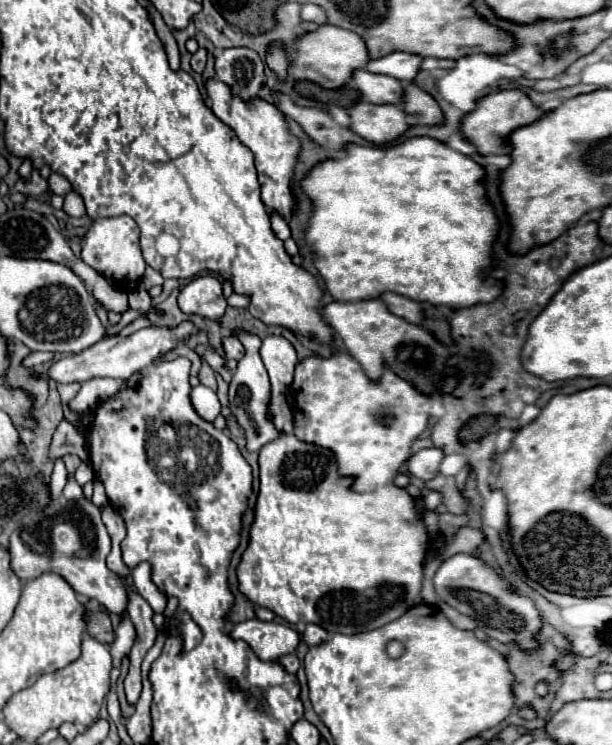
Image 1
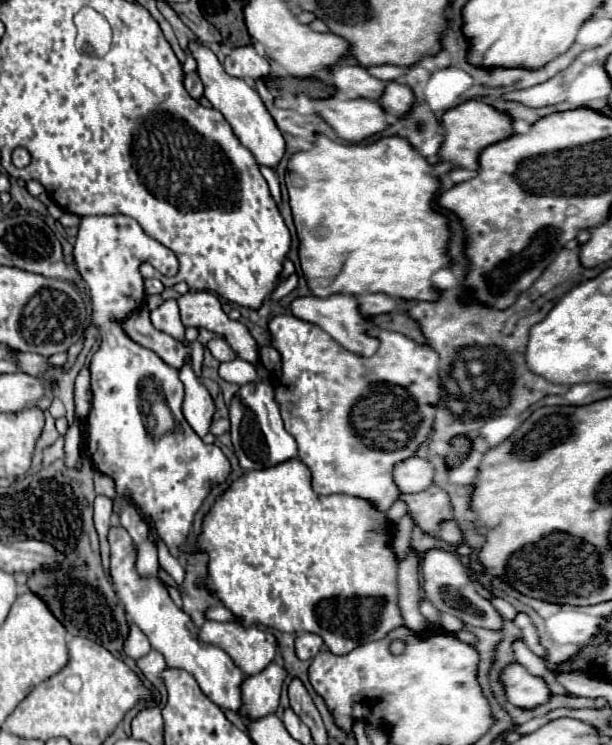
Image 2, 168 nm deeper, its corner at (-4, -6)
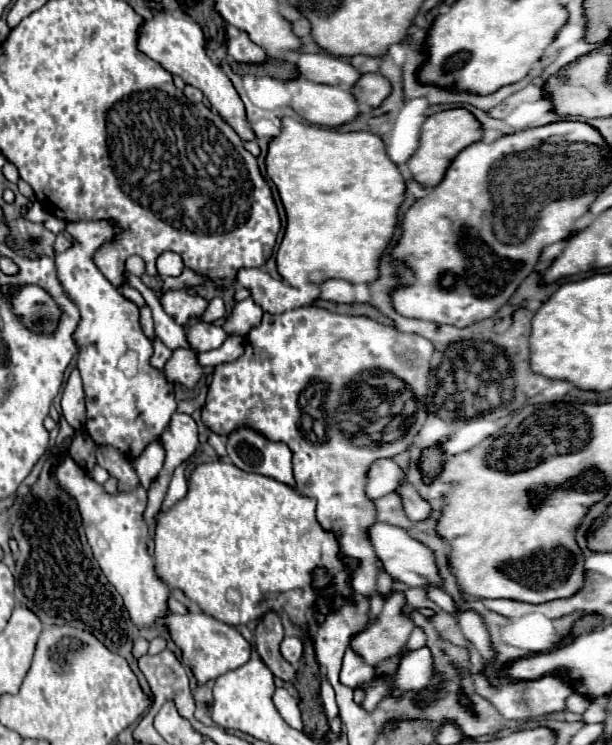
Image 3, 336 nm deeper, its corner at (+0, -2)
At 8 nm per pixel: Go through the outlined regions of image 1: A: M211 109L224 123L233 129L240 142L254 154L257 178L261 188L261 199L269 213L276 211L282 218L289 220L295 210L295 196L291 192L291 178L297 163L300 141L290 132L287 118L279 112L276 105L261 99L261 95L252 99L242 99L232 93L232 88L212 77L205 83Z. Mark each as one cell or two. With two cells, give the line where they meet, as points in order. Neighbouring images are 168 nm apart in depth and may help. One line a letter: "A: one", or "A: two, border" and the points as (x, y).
A: one

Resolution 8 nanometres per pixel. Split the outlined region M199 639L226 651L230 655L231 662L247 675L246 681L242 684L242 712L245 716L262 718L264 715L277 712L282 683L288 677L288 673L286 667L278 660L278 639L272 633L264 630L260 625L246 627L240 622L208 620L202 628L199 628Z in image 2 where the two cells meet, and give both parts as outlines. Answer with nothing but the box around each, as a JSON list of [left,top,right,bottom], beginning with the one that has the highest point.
[[199,620,279,676],[242,660,288,718]]

